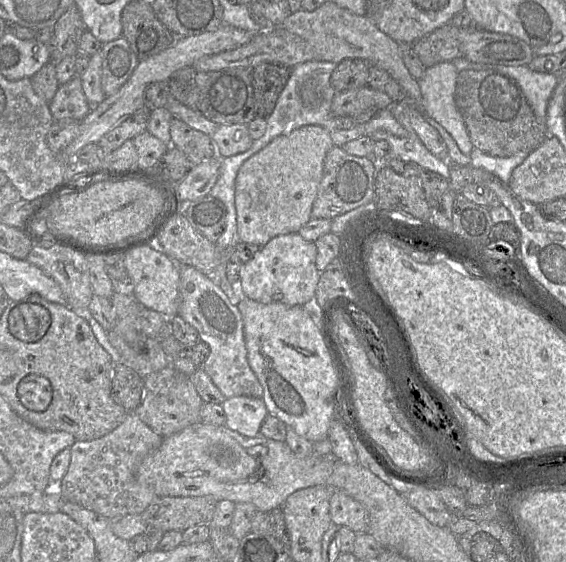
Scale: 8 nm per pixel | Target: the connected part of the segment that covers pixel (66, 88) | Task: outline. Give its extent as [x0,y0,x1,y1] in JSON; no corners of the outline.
[49,75,91,121]

